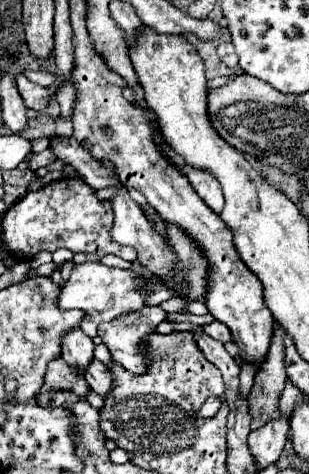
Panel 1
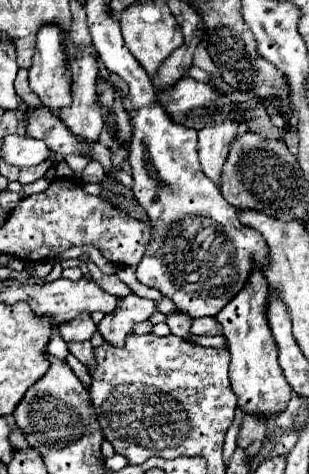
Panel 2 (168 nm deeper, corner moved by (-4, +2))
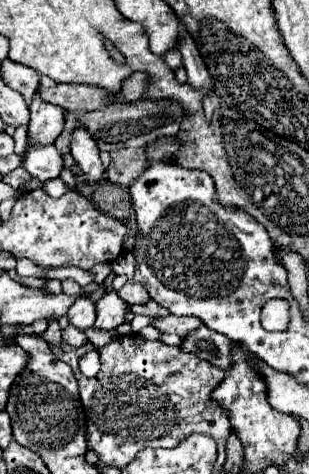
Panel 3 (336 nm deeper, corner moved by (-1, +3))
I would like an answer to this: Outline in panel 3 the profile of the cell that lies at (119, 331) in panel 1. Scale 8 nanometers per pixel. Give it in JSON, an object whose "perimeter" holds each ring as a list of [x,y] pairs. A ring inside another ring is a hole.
{"perimeter":[[[107,291],[97,301],[97,321],[95,327],[103,331],[115,331],[121,323],[125,323],[125,315],[131,307],[117,295],[117,291]]]}

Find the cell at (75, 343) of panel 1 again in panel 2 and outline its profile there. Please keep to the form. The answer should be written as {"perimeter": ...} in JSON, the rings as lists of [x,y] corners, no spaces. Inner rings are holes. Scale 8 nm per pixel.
{"perimeter":[[[82,312],[76,316],[76,320],[70,320],[68,324],[60,326],[60,334],[66,342],[84,342],[90,340],[90,336],[96,332],[96,324],[92,322],[90,314]]]}

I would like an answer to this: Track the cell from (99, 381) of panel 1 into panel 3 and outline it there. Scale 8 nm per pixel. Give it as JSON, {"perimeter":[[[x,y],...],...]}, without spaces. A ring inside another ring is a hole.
{"perimeter":[[[69,325],[69,327],[63,331],[63,343],[71,345],[71,347],[81,347],[81,345],[87,343],[87,337],[85,337],[85,333],[81,333],[81,331],[77,331],[75,327]]]}

